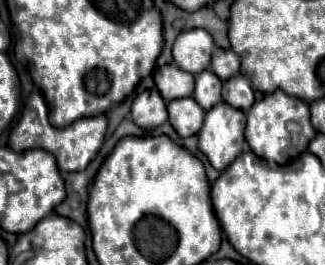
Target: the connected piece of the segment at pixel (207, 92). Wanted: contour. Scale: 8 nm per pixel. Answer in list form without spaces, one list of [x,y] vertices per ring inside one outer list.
[[[204,70],[200,72],[200,76],[196,76],[196,88],[194,88],[194,100],[204,108],[212,108],[214,104],[218,104],[220,98],[220,90],[222,90],[222,82],[220,78],[212,72],[212,70]]]

